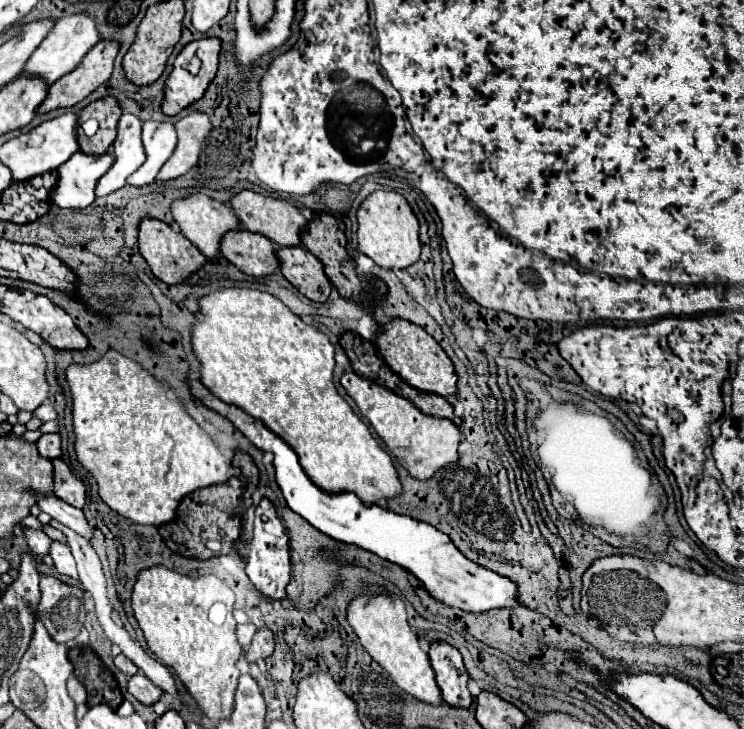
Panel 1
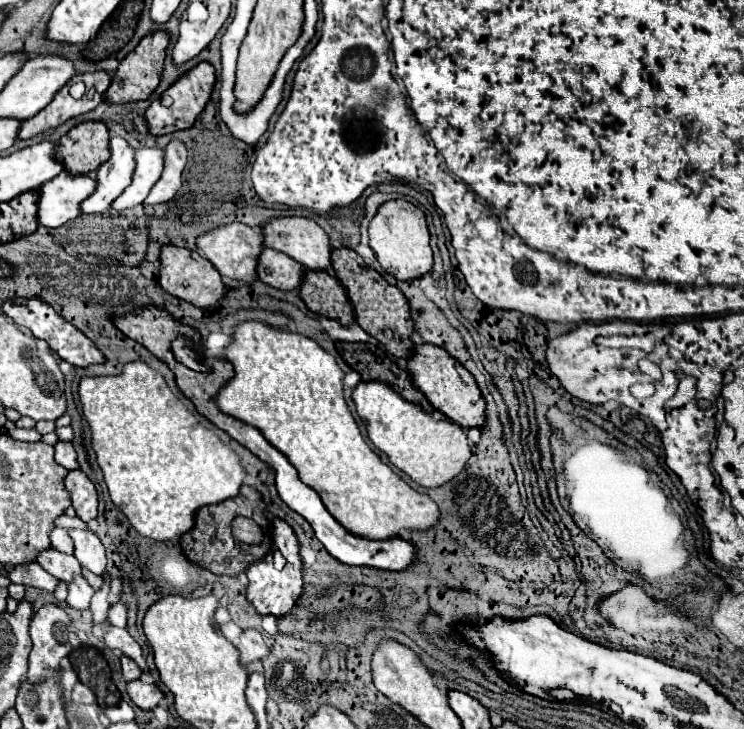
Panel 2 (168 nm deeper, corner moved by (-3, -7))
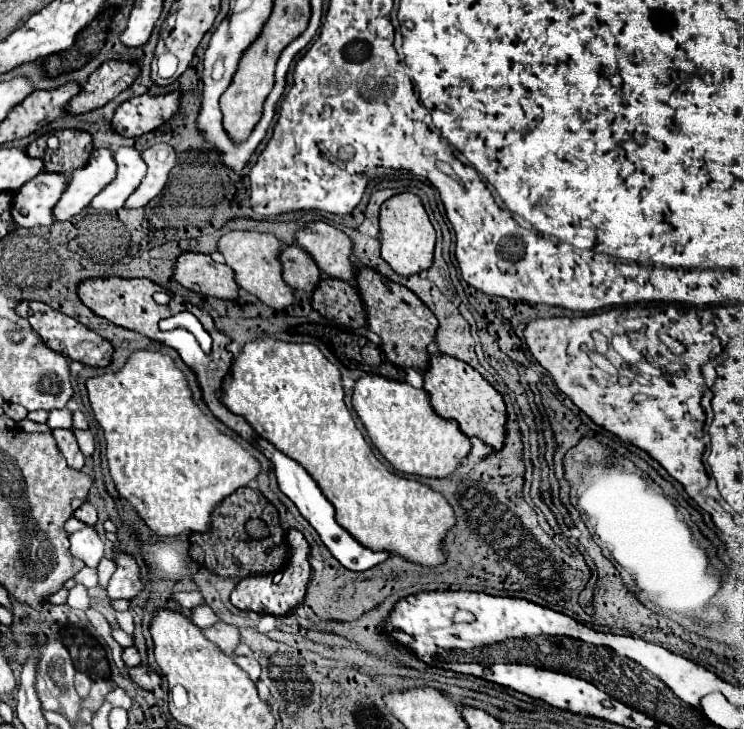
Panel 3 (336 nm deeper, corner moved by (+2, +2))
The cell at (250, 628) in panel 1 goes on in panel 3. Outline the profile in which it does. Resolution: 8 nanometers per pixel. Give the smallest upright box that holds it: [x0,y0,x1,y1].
[191,603,217,629]

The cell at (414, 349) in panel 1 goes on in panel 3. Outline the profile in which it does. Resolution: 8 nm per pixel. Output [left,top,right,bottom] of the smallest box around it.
[423,355,507,451]

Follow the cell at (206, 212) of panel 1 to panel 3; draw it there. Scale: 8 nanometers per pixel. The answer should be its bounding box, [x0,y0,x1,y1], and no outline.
[219,231,295,309]

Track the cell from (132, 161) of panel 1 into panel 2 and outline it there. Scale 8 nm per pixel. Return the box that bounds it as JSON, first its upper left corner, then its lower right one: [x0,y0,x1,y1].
[82,136,136,214]

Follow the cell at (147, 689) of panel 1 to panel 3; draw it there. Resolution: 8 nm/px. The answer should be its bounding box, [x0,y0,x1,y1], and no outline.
[129,665,161,691]

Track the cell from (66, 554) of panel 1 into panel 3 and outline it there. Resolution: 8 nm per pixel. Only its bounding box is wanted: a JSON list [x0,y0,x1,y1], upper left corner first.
[67,585,91,611]

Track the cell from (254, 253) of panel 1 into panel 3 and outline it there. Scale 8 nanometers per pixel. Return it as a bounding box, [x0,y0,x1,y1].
[281,247,321,293]

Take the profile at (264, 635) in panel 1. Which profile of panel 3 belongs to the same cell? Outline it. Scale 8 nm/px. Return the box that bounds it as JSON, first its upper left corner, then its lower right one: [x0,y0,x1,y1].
[203,621,239,651]

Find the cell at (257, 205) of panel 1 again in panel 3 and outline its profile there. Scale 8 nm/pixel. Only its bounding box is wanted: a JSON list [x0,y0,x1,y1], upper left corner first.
[297,223,357,283]

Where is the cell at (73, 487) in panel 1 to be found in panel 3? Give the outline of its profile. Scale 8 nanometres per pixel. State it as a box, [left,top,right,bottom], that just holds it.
[73,503,97,525]

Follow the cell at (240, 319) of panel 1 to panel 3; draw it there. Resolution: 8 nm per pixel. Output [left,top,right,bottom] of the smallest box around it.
[223,337,455,567]

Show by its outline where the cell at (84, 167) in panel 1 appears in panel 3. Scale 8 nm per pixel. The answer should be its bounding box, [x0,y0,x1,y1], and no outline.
[11,173,67,227]

